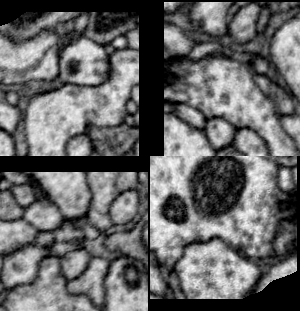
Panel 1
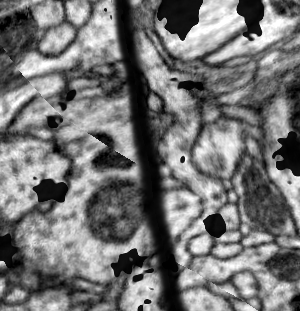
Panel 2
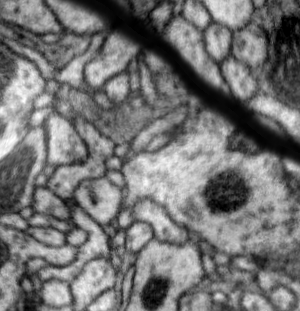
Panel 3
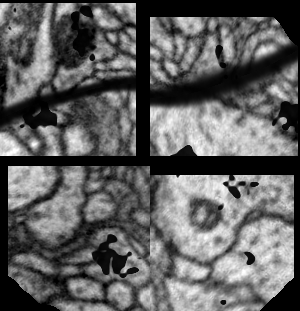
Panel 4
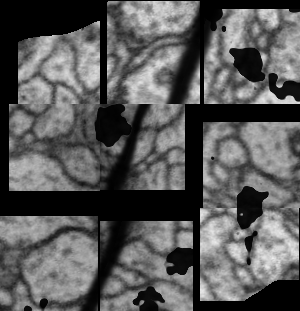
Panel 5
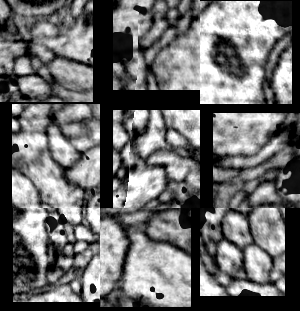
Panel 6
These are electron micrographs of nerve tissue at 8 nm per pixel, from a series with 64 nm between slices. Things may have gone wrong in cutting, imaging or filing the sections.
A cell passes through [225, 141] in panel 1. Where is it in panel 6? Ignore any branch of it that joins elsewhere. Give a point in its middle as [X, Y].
[236, 228]

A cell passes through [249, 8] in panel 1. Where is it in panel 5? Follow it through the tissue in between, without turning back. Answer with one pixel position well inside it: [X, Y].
[82, 165]

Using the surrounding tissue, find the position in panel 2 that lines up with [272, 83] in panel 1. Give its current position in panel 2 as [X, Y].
[111, 77]

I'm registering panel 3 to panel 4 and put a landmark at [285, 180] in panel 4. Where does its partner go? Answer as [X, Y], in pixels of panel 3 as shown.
[284, 233]

